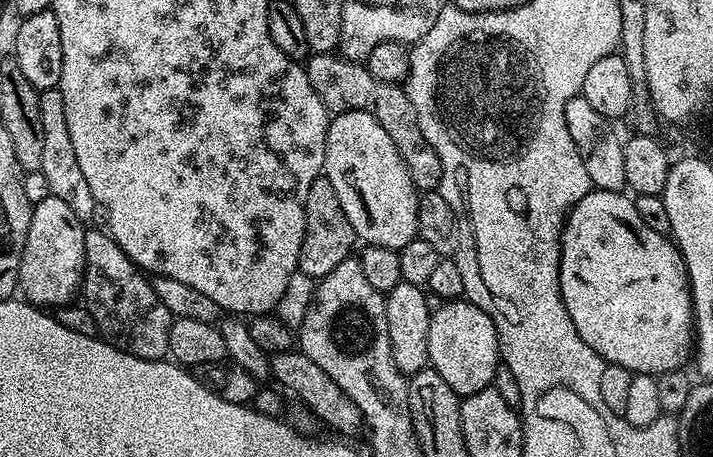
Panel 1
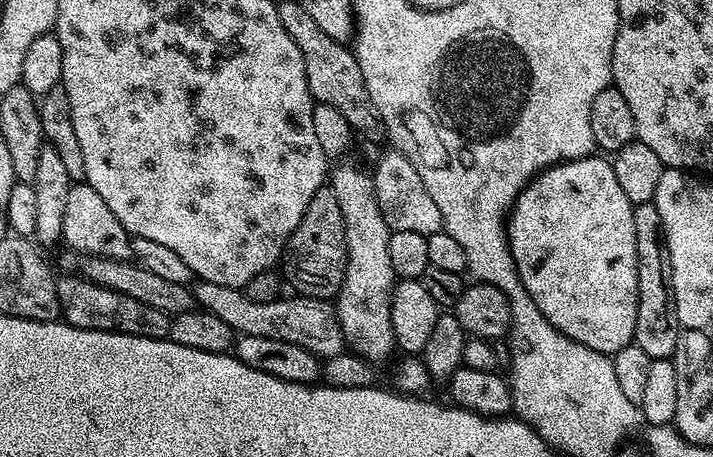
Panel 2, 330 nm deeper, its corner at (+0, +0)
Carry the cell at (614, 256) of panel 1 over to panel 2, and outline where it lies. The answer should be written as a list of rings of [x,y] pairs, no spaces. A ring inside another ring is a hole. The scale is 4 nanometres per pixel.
[[[603,155],[565,160],[563,164],[544,169],[520,191],[507,217],[506,231],[522,286],[550,326],[582,346],[605,354],[633,343],[638,318],[634,205],[622,194],[611,163]]]

